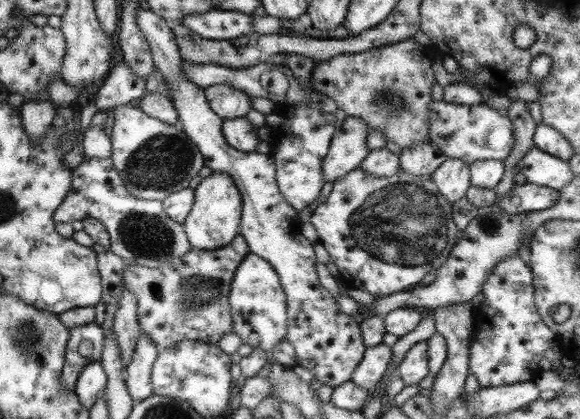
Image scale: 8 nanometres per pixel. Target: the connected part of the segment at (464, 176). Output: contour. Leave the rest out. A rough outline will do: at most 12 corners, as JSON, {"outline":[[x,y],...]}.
{"outline":[[446,158],[430,174],[445,201],[466,197],[470,169]]}

